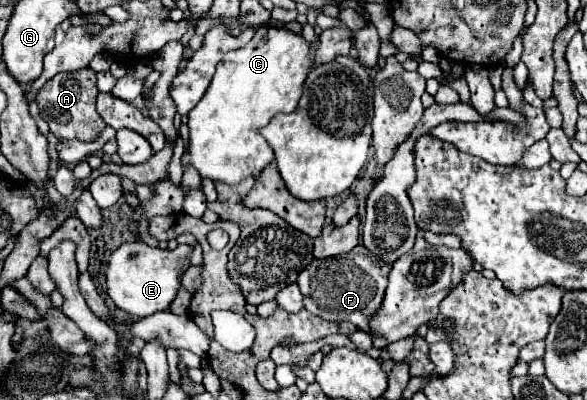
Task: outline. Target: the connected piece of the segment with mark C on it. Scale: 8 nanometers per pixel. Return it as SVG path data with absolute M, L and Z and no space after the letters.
M274 25L258 27L254 37L244 47L224 55L224 59L216 67L208 91L198 101L198 105L188 113L190 151L184 153L182 165L184 167L192 165L194 169L198 169L202 177L210 177L212 181L218 179L224 183L240 183L250 175L256 177L274 159L274 151L268 145L268 141L260 135L260 129L266 127L274 115L296 109L310 69L312 69L310 43L300 33L294 33L286 27L274 27Z

